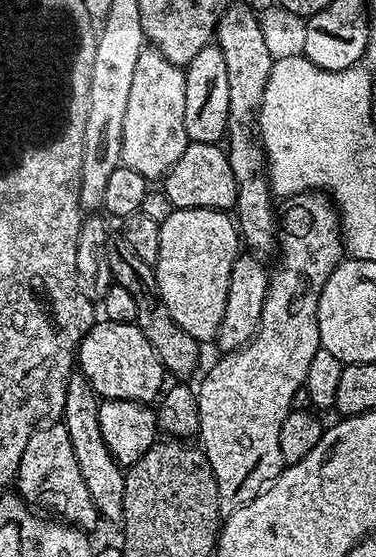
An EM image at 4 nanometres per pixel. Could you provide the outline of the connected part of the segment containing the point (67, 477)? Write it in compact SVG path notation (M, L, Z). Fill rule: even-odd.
M42 423L32 431L28 447L24 447L24 455L18 464L16 492L27 505L39 510L47 509L42 511L77 525L83 531L90 531L94 524L99 524L100 518L92 503L92 495L88 495L88 483L84 483L80 463L76 463L76 451L72 451L68 431L61 423Z

